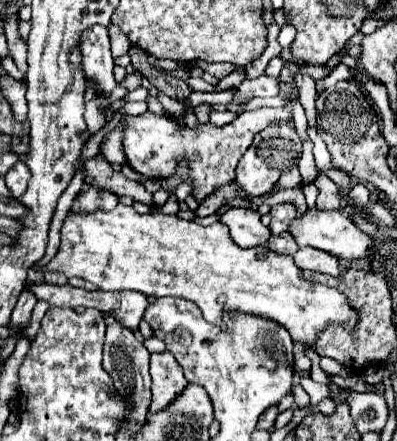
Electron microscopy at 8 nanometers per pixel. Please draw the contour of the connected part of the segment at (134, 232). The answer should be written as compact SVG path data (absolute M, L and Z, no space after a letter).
M118 205L114 207L114 211L102 211L102 209L96 209L92 213L70 211L60 229L60 247L56 255L44 267L36 265L36 269L60 271L66 277L82 277L98 285L102 291L132 289L154 297L170 297L170 295L182 297L194 301L202 311L204 319L220 327L224 327L222 323L224 307L262 315L274 319L276 323L282 323L290 331L294 343L302 347L314 347L318 339L318 331L322 331L326 323L338 323L338 325L344 323L344 327L354 327L356 323L356 313L350 309L346 297L338 293L338 289L304 281L302 271L294 267L292 259L286 259L284 255L278 255L266 247L252 247L252 249L238 247L230 239L222 223L212 223L208 227L202 227L194 221L184 221L176 215L166 215L166 213L140 215L134 211L134 207L126 207L126 205Z

